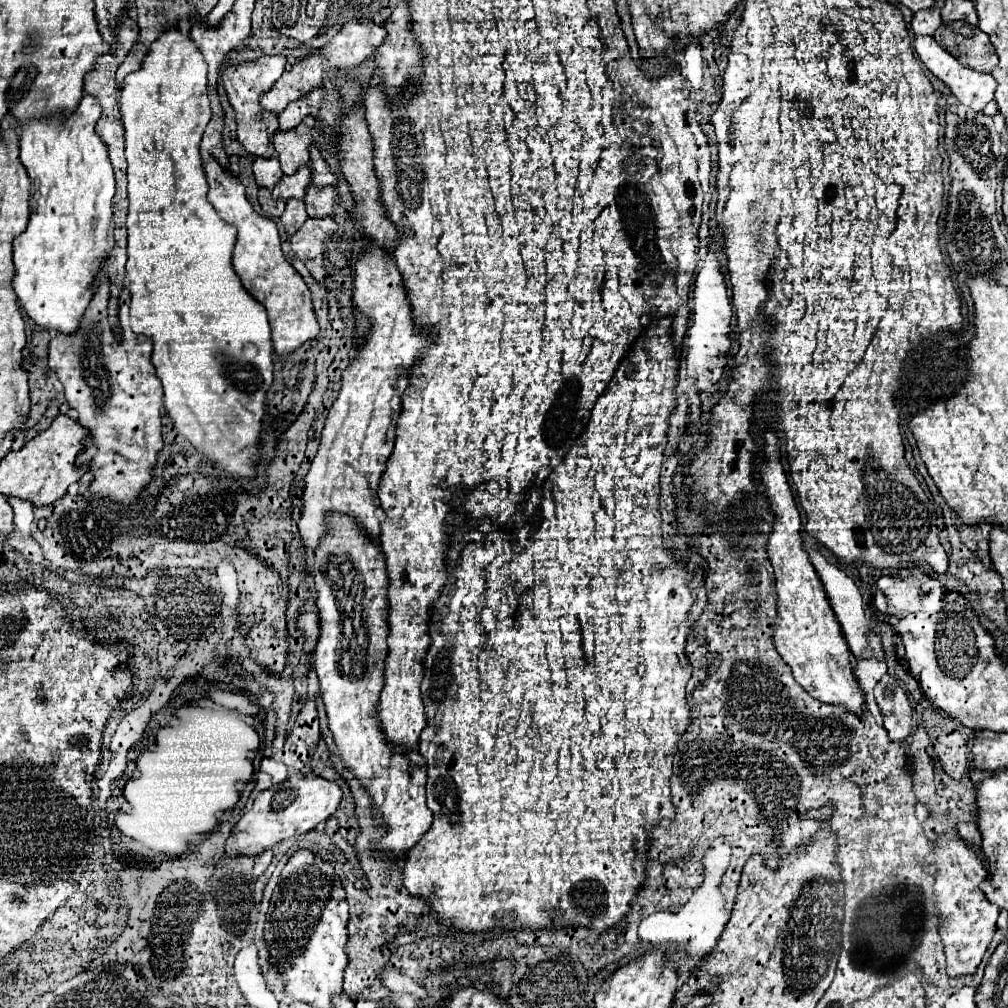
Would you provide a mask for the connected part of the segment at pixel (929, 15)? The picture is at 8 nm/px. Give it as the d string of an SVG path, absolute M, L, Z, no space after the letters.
M935 5L933 9L917 11L911 21L913 33L915 35L933 35L941 27L941 17L939 17L939 7Z

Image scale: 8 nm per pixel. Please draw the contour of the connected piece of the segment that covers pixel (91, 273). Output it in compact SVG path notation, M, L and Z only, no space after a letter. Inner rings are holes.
M83 95L77 111L69 119L45 119L29 121L23 125L21 133L21 163L31 179L31 199L29 199L29 225L13 241L13 263L15 277L13 289L31 321L55 333L73 335L79 329L81 317L95 295L95 279L99 275L101 261L109 251L109 231L113 227L113 195L115 177L113 167L107 157L105 143L95 135L95 123L101 115L97 99Z

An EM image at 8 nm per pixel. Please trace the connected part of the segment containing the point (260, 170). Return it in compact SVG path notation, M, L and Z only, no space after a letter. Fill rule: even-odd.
M257 157L253 163L253 175L255 175L259 187L273 189L279 183L279 179L283 177L283 171L279 167L279 159L277 157L271 157L271 159Z

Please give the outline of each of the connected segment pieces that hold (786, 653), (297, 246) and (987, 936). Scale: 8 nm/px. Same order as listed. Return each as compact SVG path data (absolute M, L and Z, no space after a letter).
M765 433L765 453L767 463L761 467L761 479L771 501L771 509L777 515L773 533L767 543L767 555L771 559L777 577L777 625L773 633L773 643L791 667L795 681L815 699L829 705L841 705L853 711L857 717L863 715L865 695L851 663L851 649L841 631L841 625L829 605L823 591L823 583L803 549L800 535L801 519L796 502L791 497L783 467L779 463L779 443L775 433Z
M331 217L307 219L301 231L291 237L291 249L307 265L307 269L319 283L327 279L327 273L323 273L323 243L335 237L341 237L341 231Z
M939 835L939 845L929 853L929 857L927 857L927 863L931 865L929 867L929 873L935 877L935 903L937 903L937 911L939 911L939 935L941 935L941 939L943 939L943 947L945 947L945 957L947 957L947 975L953 979L953 977L961 977L961 975L975 975L975 971L977 971L977 967L979 967L979 963L981 963L981 959L983 959L983 955L985 955L985 951L987 951L987 947L989 947L989 943L991 943L991 939L993 939L993 935L995 935L995 925L997 925L997 917L999 917L999 909L997 909L997 905L993 905L993 903L989 903L987 901L987 897L985 897L985 893L981 891L981 883L987 879L987 861L985 861L985 857L983 857L983 853L981 851L971 851L971 849L977 849L977 847L969 847L961 837L957 837L957 835Z

